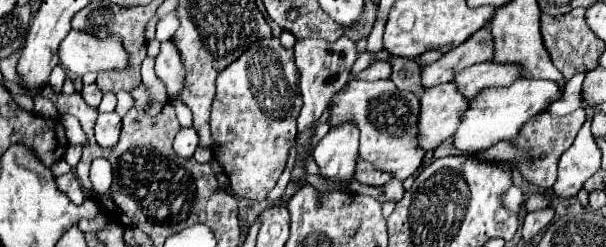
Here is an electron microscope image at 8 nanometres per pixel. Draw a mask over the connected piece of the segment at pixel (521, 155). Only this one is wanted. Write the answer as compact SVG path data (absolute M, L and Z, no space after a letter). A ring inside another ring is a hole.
M579 108L567 116L551 116L549 112L543 112L543 114L527 120L527 124L523 124L523 128L519 130L519 136L515 136L515 140L499 142L499 144L491 146L489 150L481 152L481 156L477 156L477 158L495 162L495 164L503 162L503 164L509 164L511 168L519 166L519 172L527 182L531 182L543 190L549 190L557 180L559 156L573 144L573 140L583 124L585 124L583 108Z

